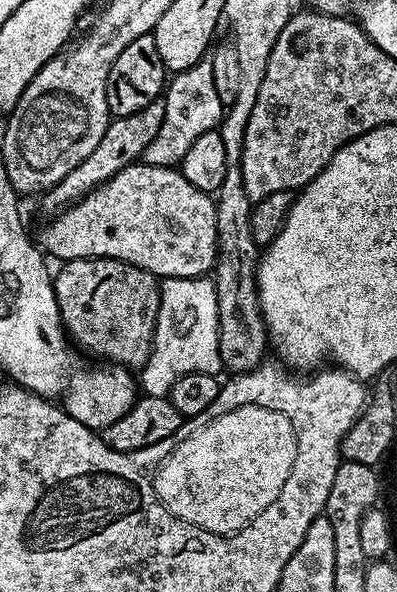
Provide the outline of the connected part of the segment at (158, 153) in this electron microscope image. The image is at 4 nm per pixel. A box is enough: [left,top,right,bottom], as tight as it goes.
[141,58,224,167]

